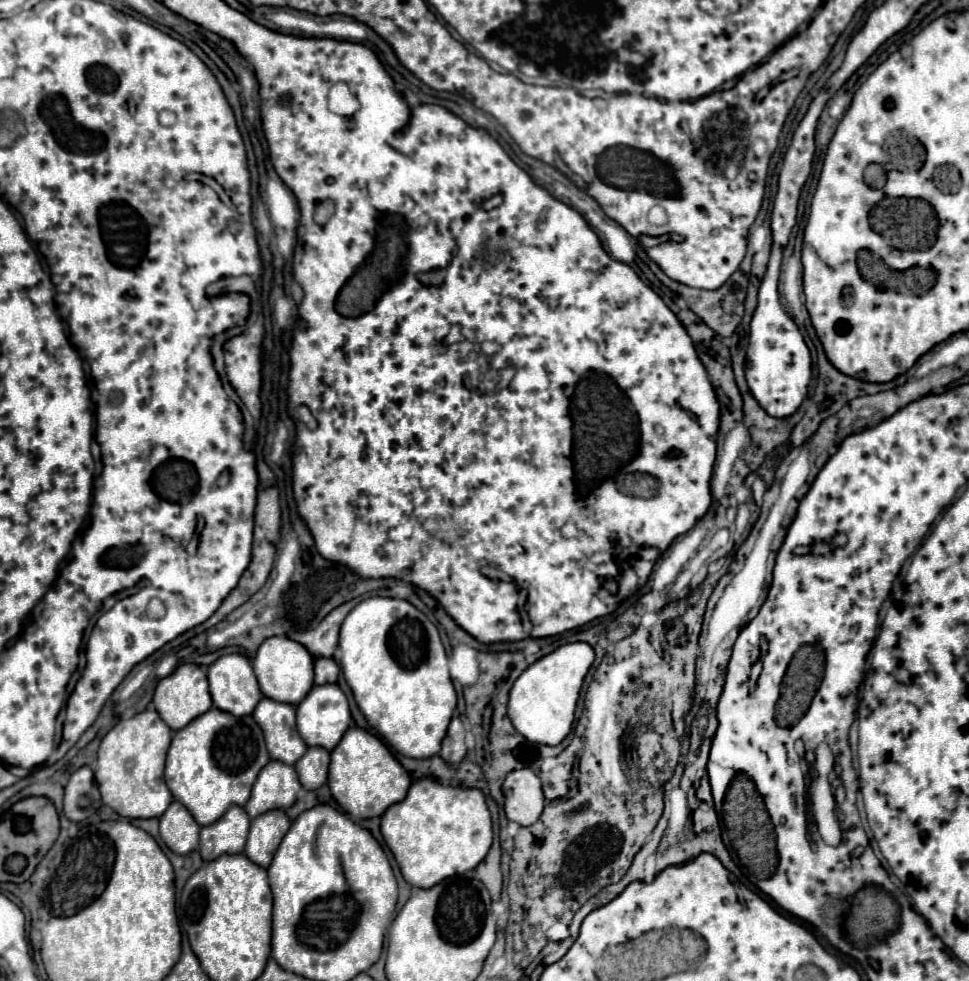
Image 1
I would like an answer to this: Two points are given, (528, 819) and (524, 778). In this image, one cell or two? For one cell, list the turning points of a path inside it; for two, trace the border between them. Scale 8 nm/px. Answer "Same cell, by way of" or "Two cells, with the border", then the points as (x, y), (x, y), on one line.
Same cell, by way of (525, 799)

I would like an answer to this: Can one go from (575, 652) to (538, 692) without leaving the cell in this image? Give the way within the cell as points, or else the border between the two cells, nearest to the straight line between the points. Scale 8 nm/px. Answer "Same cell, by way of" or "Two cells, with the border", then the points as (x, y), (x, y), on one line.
Same cell, by way of (563, 678)

